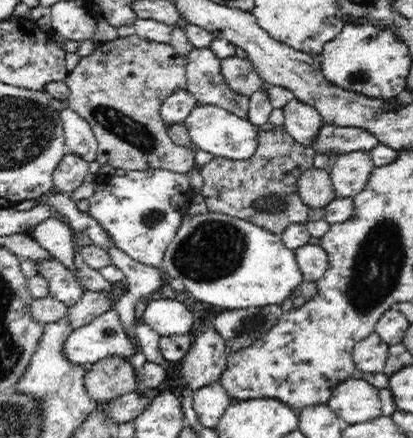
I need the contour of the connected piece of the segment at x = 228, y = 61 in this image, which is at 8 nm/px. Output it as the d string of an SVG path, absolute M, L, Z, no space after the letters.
M238 56L224 58L221 60L221 70L224 82L236 94L249 97L265 86L264 79L256 73L248 58L242 59Z

